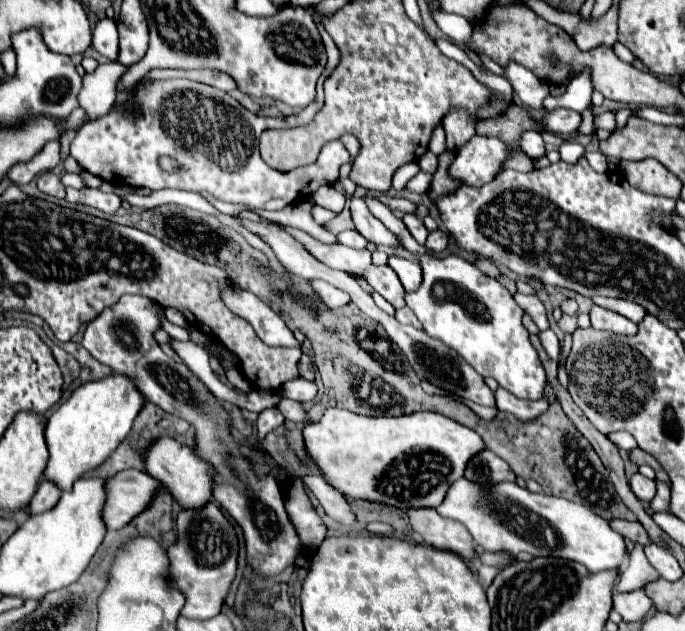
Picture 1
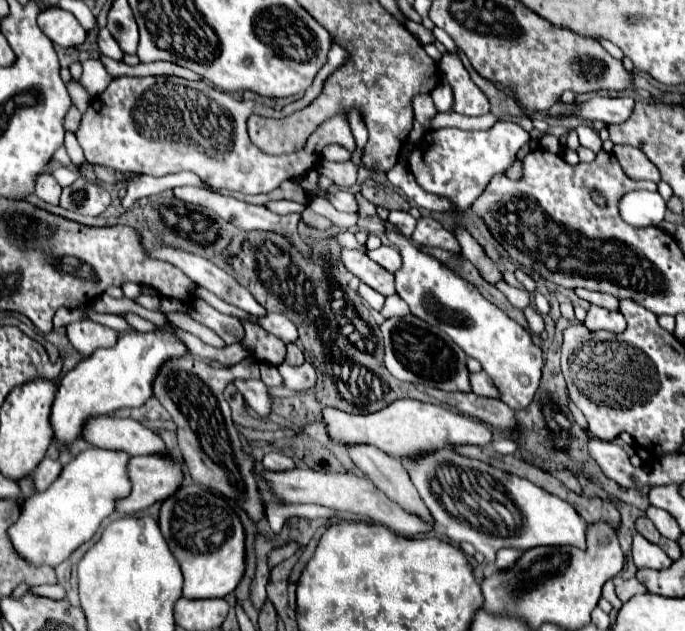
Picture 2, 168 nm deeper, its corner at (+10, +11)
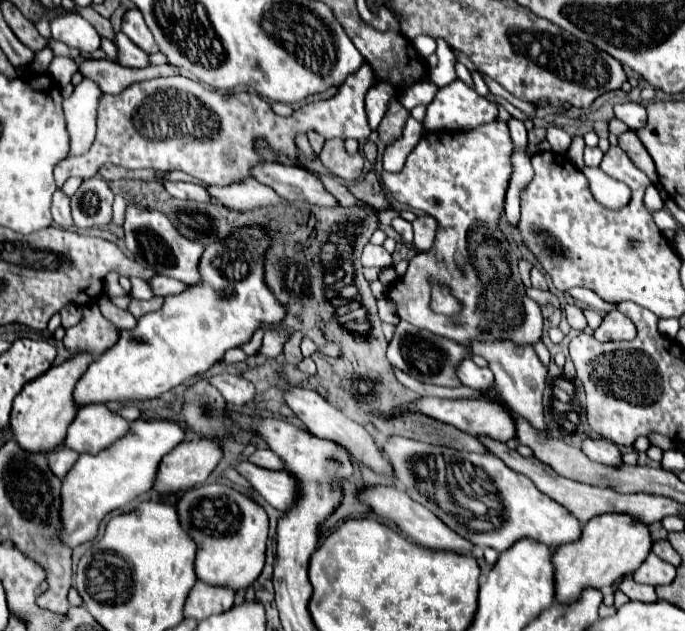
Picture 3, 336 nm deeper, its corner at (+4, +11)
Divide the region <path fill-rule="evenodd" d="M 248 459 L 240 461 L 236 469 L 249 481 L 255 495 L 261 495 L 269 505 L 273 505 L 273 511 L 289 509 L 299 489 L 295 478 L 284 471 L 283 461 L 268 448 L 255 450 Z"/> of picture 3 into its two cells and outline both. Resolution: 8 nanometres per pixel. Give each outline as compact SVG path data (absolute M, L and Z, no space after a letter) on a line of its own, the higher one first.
M270 449L255 450L255 453L248 458L252 465L263 467L272 471L284 469L283 461L280 461L279 457L275 456L275 453L270 452Z
M249 460L240 461L236 466L239 475L243 475L255 490L255 495L261 495L269 505L273 505L273 511L285 512L294 503L299 491L298 485L295 478L288 475L284 469L263 469L252 465Z

